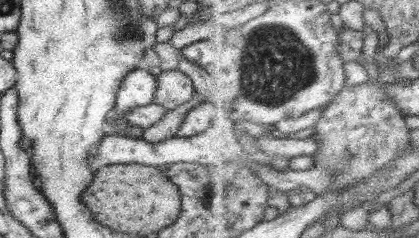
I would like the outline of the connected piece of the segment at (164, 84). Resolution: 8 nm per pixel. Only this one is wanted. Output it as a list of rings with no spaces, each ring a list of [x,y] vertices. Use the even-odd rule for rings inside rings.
[[[177,69],[161,71],[156,76],[155,104],[165,107],[166,111],[187,103],[194,95],[191,78]]]

